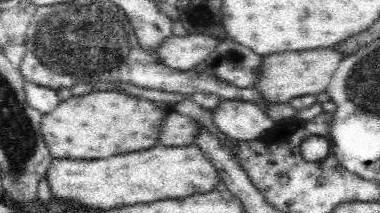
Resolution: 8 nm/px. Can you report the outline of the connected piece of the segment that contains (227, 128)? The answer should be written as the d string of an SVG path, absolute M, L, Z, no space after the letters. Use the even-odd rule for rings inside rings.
M227 99L215 107L213 119L225 135L238 141L259 139L276 124L260 105Z

